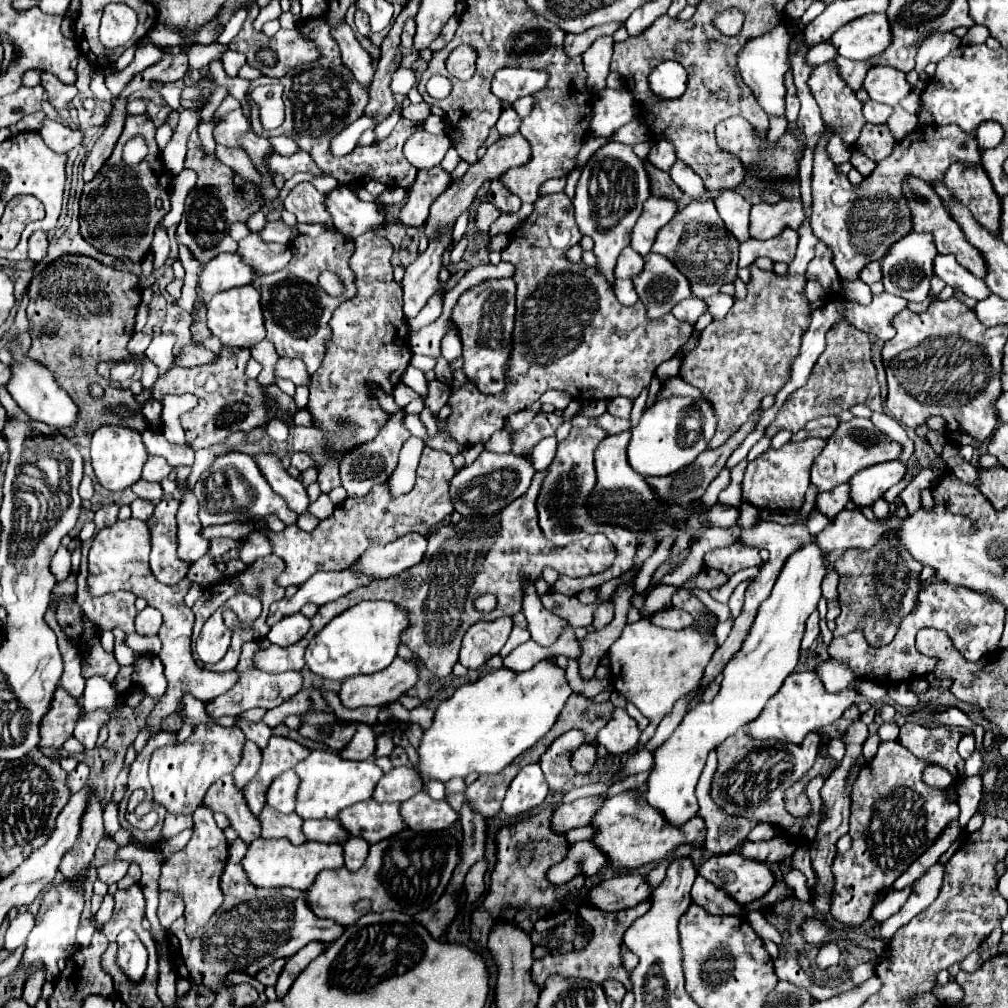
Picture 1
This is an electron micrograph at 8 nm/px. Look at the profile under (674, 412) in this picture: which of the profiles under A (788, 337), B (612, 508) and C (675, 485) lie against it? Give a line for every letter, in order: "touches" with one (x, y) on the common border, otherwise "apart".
A: touches (715, 414)
B: touches (627, 457)
C: touches (680, 468)

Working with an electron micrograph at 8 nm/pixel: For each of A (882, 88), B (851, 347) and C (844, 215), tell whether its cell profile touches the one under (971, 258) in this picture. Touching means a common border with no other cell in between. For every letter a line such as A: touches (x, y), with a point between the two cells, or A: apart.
A: apart
B: apart
C: touches (907, 199)

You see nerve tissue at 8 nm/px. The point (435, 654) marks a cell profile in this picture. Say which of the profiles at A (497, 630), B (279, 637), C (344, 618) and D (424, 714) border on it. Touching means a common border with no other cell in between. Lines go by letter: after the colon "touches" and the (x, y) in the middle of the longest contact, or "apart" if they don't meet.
A: touches (473, 625)
B: touches (296, 642)
C: touches (351, 607)
D: apart

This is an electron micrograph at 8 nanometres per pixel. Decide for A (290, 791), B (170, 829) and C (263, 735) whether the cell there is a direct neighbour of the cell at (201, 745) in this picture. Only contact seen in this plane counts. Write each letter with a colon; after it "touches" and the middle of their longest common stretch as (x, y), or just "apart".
A: apart
B: touches (179, 813)
C: touches (241, 730)

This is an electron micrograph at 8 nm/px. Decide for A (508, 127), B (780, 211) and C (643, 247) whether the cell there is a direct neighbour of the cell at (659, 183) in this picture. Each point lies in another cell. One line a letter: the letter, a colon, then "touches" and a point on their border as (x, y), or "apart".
A: apart
B: apart
C: touches (666, 197)

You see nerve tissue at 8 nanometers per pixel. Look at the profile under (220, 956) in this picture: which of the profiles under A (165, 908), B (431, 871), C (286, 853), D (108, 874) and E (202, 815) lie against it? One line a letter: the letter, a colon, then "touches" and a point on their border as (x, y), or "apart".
A: touches (174, 922)
B: touches (313, 911)
C: touches (267, 887)
D: apart
E: touches (222, 895)

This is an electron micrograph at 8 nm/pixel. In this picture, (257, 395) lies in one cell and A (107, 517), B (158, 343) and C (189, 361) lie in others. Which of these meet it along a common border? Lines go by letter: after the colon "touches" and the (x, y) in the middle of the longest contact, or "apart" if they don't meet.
A: apart
B: touches (166, 372)
C: touches (197, 365)

